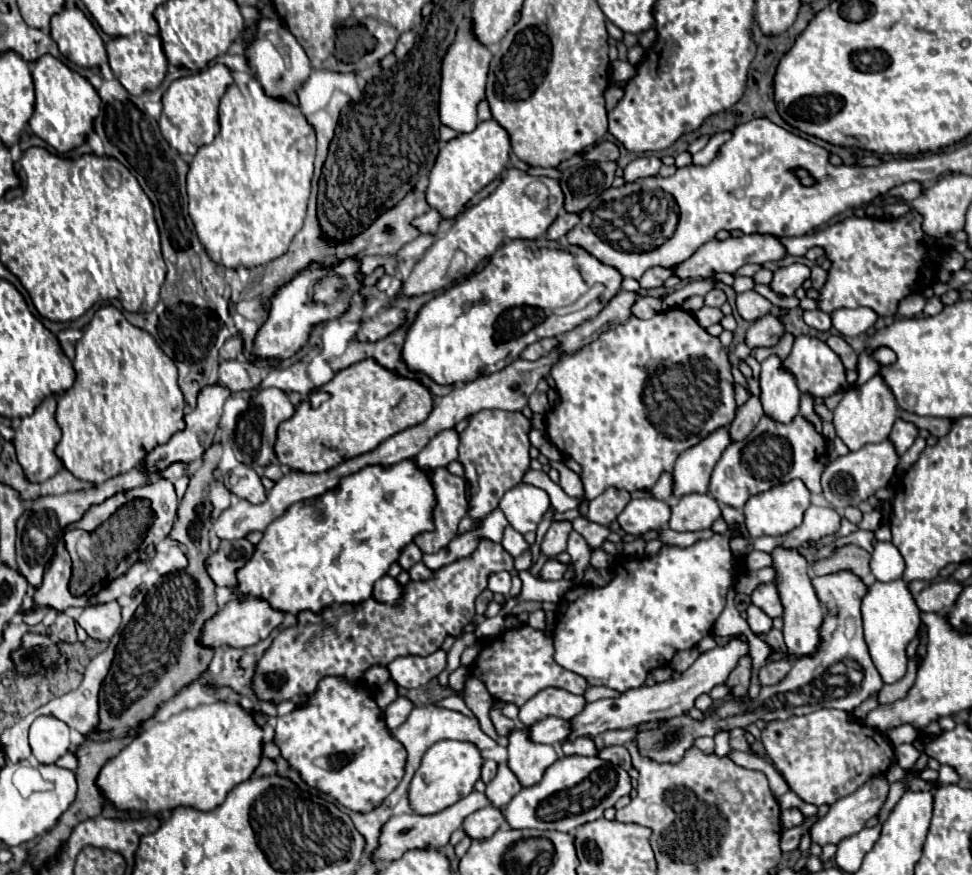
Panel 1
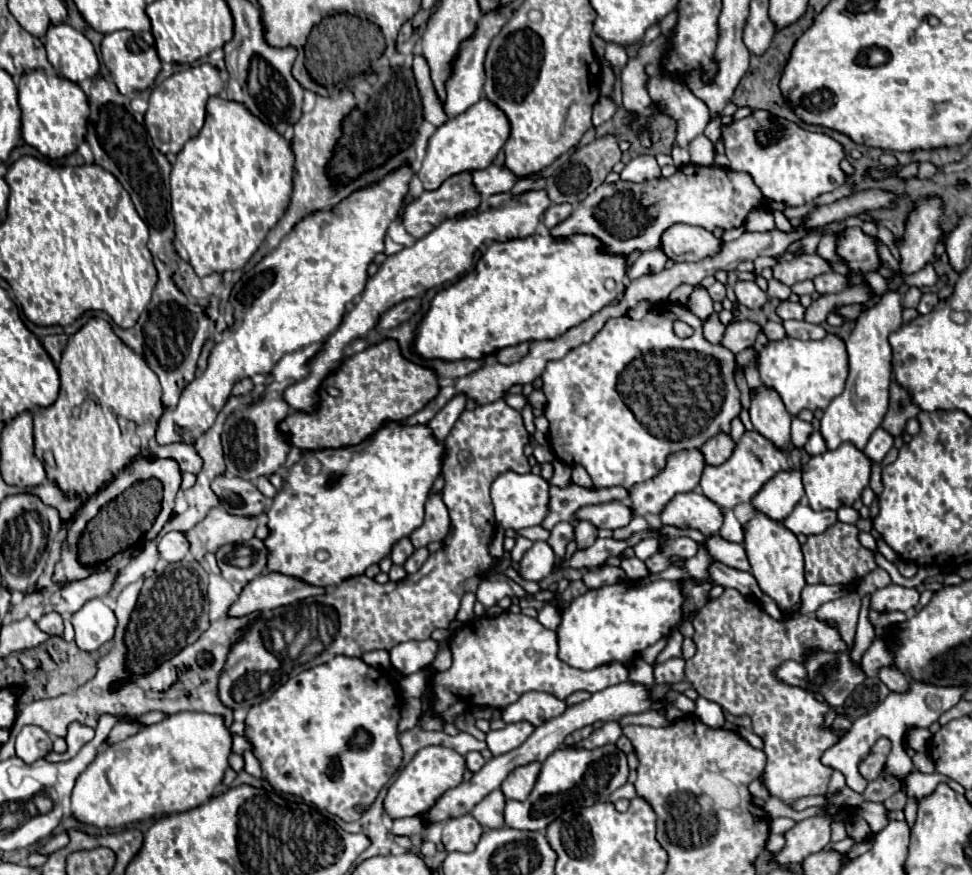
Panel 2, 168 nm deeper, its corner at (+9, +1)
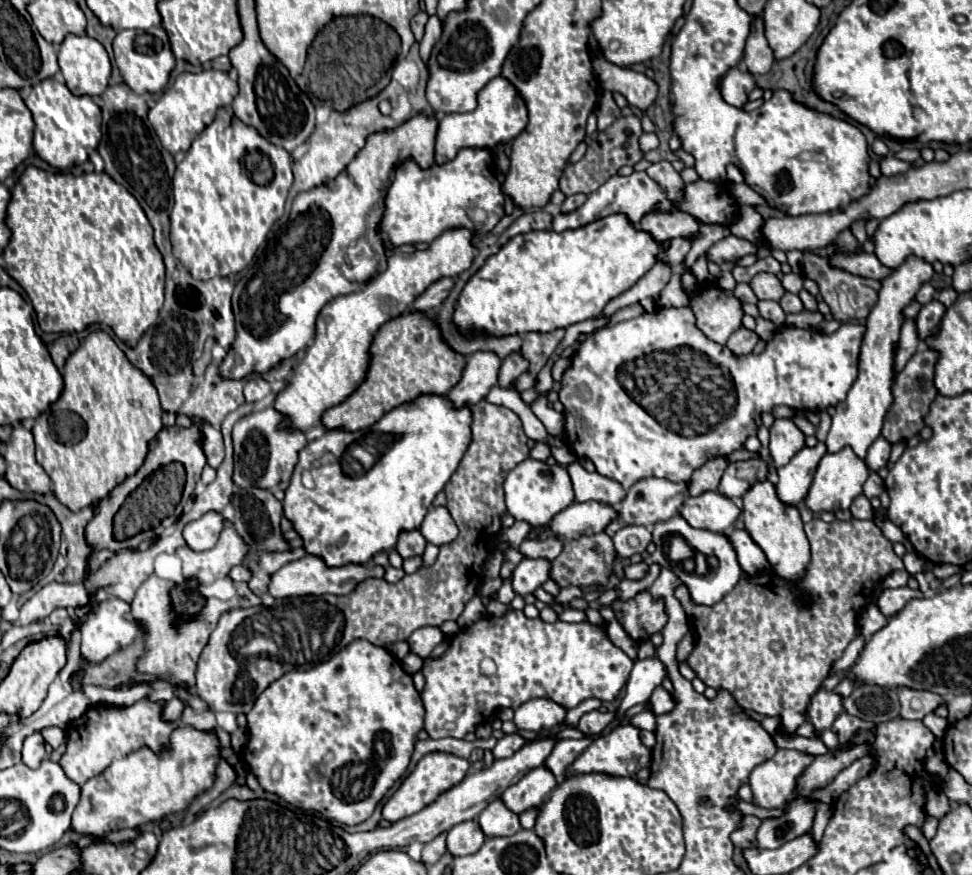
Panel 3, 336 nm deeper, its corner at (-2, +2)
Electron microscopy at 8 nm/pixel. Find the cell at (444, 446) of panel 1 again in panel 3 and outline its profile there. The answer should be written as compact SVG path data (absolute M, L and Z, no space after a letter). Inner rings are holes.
M476 351L468 355L468 365L462 373L462 379L452 387L448 399L456 405L474 405L498 383L500 357L492 351Z

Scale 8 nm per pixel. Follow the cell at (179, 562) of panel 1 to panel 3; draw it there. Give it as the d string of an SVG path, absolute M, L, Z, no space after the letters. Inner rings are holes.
M208 511L200 519L190 521L184 527L184 539L188 547L192 547L194 551L212 549L218 541L220 531L224 529L224 523L226 523L226 517L218 511Z

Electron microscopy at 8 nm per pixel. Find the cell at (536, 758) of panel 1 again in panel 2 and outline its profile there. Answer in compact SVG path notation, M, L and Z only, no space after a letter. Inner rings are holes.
M533 762L533 764L525 764L521 768L515 768L513 772L509 772L509 776L503 780L501 790L505 794L505 798L509 800L525 800L537 780L537 772L539 772L541 764Z

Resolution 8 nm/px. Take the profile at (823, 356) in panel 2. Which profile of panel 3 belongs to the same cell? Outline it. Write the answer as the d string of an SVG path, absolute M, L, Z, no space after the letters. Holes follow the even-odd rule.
M660 307L658 311L654 313L642 313L640 317L634 317L634 319L628 319L628 321L622 321L614 327L604 327L604 329L598 329L592 337L588 337L582 347L576 351L574 359L572 359L572 365L570 365L570 373L566 371L566 375L572 375L574 377L562 377L562 389L560 389L560 401L564 405L564 419L566 419L566 439L568 439L568 445L574 449L574 453L578 457L586 457L590 459L594 465L596 465L596 471L604 477L610 477L614 481L618 481L624 489L628 489L630 485L634 485L636 481L640 479L646 479L646 477L662 477L662 479L668 479L668 481L674 481L674 483L680 483L680 481L688 481L692 471L696 471L696 467L702 467L708 459L716 459L716 457L724 457L736 449L740 449L744 445L744 441L750 437L750 435L756 435L760 425L762 425L762 413L772 413L774 407L778 405L788 405L792 409L798 409L798 411L820 411L820 409L826 409L826 407L834 407L838 405L840 401L846 399L846 393L848 389L852 387L852 383L856 381L858 377L858 355L860 355L860 345L862 345L862 337L864 337L864 325L860 323L842 323L834 333L826 335L826 333L820 333L816 329L798 329L798 327L792 327L792 325L784 325L780 329L776 329L776 335L770 339L770 345L766 345L766 349L760 353L760 355L742 355L742 357L736 357L732 355L732 351L728 351L728 347L724 345L718 345L718 343L712 343L698 327L696 327L696 319L694 319L694 313L688 309L688 307ZM632 399L650 415L658 421L658 425L648 425L646 423L632 423Z

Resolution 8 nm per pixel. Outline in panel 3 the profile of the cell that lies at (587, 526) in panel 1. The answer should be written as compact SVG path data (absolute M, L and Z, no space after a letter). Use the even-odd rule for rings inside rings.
M546 537L546 539L534 539L534 541L522 541L518 551L526 559L556 559L562 551L562 541L556 537Z

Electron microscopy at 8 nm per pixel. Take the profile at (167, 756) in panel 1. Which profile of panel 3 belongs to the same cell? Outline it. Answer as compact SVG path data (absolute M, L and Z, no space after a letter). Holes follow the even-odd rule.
M178 727L170 735L170 747L162 753L152 753L142 747L112 765L100 775L82 785L80 803L72 815L72 831L80 835L106 835L124 827L140 827L148 821L158 821L170 813L186 811L190 801L212 787L216 765L220 761L220 743L214 733L204 733L194 727Z

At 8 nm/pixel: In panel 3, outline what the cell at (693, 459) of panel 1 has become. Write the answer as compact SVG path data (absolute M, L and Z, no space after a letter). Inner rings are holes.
M642 479L634 483L618 505L618 519L628 525L652 527L678 513L688 495L688 483L672 483L668 479Z

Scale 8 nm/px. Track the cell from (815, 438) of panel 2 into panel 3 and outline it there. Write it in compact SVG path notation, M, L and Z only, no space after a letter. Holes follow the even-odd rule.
M816 443L816 447L802 447L788 465L778 469L778 497L788 505L798 505L804 501L808 487L812 483L814 471L818 467L818 461L827 453L824 443Z

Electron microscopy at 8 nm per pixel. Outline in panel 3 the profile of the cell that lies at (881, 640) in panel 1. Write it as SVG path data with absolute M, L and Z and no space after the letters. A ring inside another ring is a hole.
M902 687L898 689L898 695L902 703L900 715L904 719L922 719L924 715L936 711L936 707L944 705L944 699L930 691L912 691L908 687Z

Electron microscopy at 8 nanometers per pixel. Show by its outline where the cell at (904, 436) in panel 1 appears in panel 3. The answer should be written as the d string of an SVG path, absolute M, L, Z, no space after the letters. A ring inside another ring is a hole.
M878 437L870 447L868 447L868 453L864 457L866 465L872 469L872 471L878 471L880 467L886 467L888 463L888 457L890 457L890 443L882 437Z

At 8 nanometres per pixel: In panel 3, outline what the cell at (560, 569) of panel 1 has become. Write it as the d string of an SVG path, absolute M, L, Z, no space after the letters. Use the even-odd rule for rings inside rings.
M642 525L622 527L614 537L616 553L618 553L618 557L630 557L634 553L644 553L650 539L652 539L652 535L650 535L648 527L642 527Z

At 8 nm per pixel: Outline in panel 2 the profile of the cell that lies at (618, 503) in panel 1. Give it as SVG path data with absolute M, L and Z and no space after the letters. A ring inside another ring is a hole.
M587 520L577 522L575 530L577 530L577 546L579 546L579 548L591 546L591 544L595 542L595 538L597 538L597 528L595 528L593 524L589 524Z

